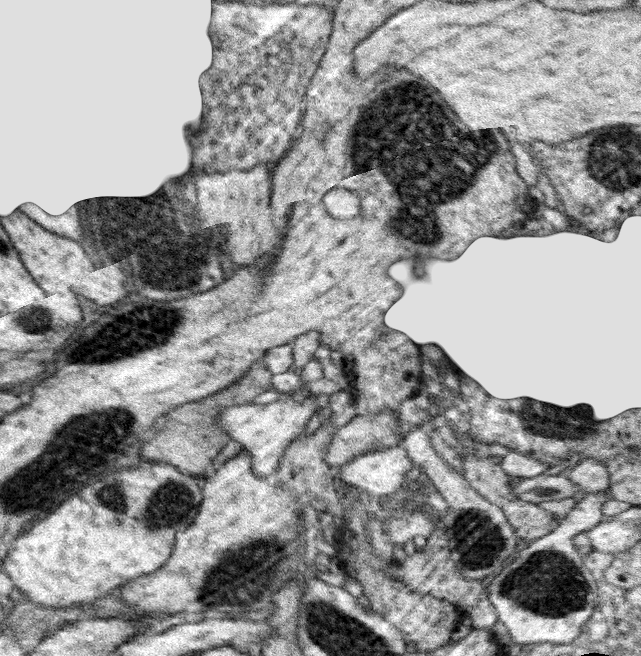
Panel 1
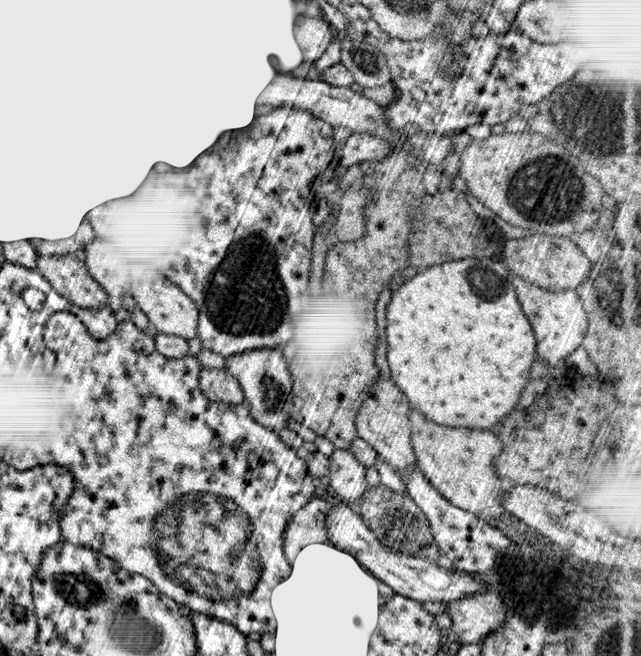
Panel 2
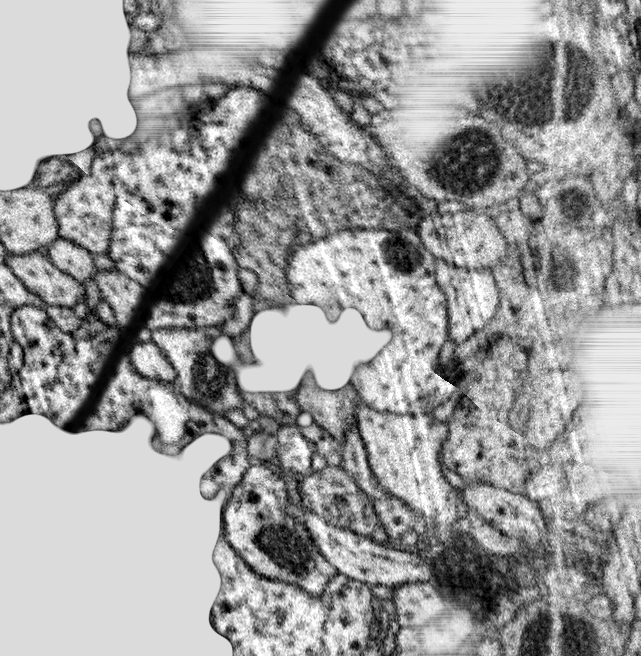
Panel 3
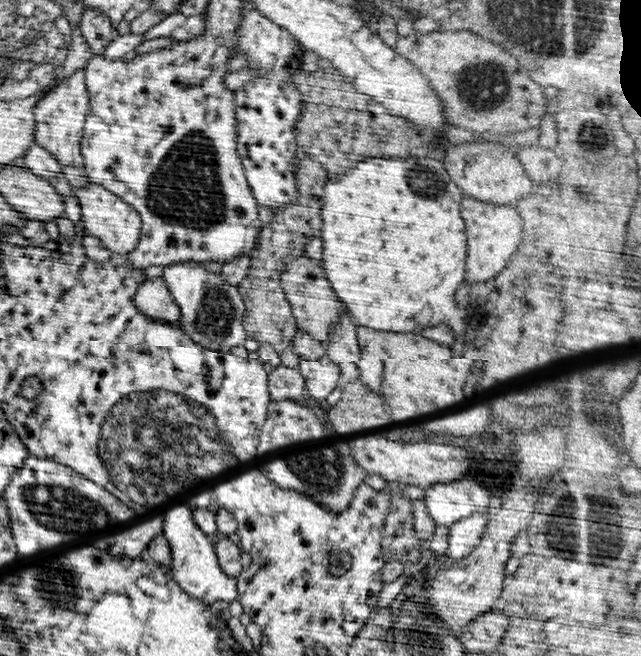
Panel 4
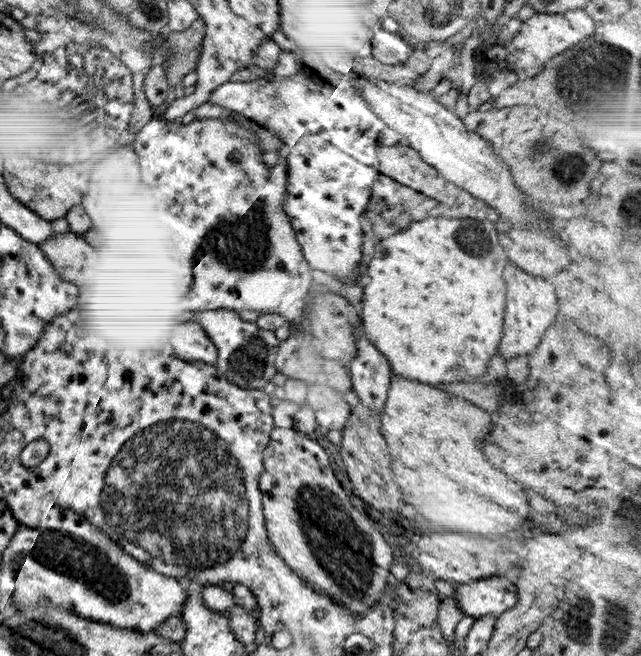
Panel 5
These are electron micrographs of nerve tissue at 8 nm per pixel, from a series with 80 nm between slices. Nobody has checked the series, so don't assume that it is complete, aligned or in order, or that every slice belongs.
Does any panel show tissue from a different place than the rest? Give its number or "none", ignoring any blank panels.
1

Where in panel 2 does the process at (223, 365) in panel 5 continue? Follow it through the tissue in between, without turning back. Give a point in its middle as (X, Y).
(264, 375)

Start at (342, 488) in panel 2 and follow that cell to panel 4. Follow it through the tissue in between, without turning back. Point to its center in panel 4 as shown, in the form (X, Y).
(321, 377)

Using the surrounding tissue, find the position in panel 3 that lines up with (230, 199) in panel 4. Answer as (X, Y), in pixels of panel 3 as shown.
(211, 268)

